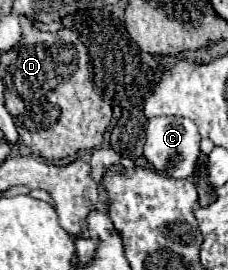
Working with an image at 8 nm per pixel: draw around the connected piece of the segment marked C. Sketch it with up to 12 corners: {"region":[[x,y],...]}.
{"region":[[185,117],[147,125],[145,159],[173,179],[191,177],[201,135]]}

